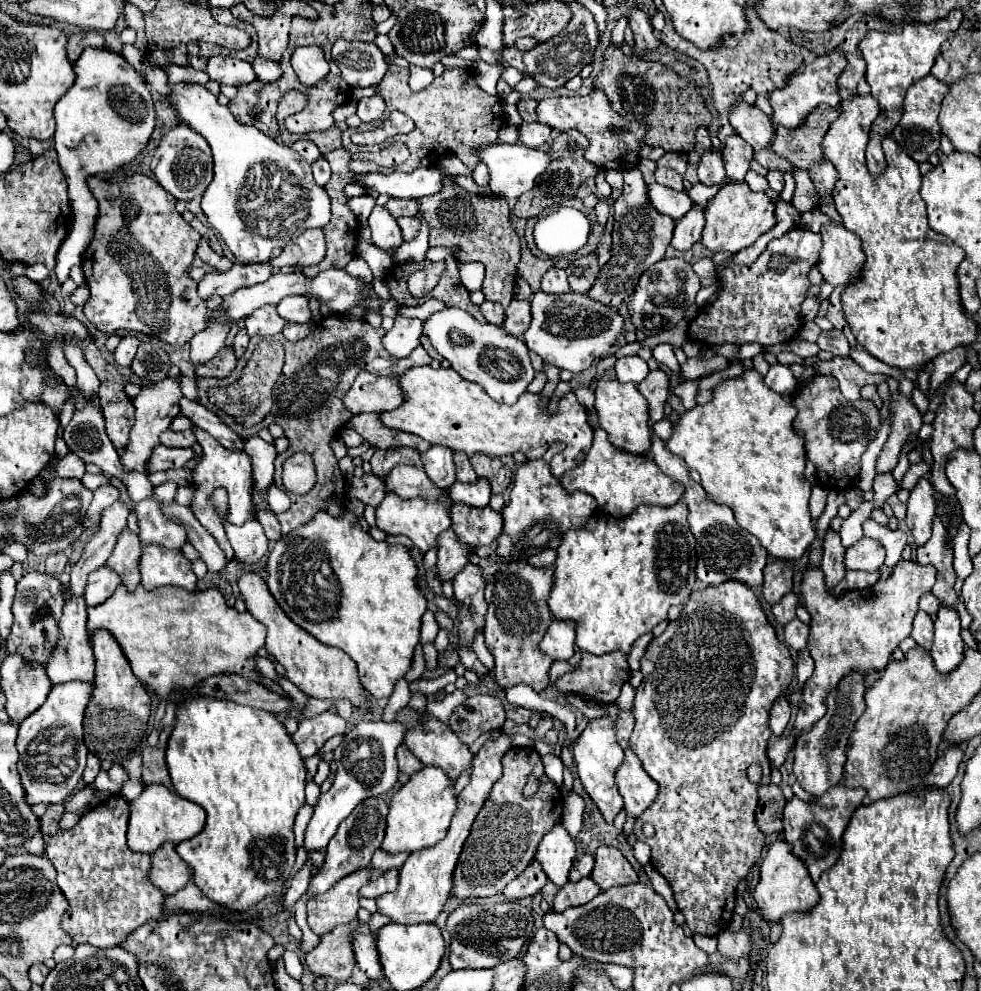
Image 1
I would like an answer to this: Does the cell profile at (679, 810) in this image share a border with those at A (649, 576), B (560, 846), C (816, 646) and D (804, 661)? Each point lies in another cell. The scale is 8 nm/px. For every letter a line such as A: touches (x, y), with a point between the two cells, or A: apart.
A: touches (688, 598)
B: apart
C: touches (766, 753)
D: touches (795, 667)

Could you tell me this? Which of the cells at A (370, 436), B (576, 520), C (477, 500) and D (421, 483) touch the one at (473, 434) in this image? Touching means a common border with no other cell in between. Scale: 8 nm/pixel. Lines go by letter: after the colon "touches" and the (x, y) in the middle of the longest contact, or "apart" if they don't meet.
A: touches (402, 430)
B: touches (551, 467)
C: apart
D: apart

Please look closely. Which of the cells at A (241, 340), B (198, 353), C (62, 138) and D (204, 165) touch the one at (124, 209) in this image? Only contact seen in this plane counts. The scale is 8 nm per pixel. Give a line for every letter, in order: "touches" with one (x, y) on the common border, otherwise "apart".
A: apart
B: touches (199, 332)
C: touches (95, 218)
D: touches (164, 189)

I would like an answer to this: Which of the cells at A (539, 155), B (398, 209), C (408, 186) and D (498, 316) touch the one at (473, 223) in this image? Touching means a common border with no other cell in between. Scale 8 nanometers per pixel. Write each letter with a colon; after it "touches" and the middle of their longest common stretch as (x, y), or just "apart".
A: touches (503, 197)
B: touches (417, 207)
C: touches (435, 192)
D: touches (496, 302)

